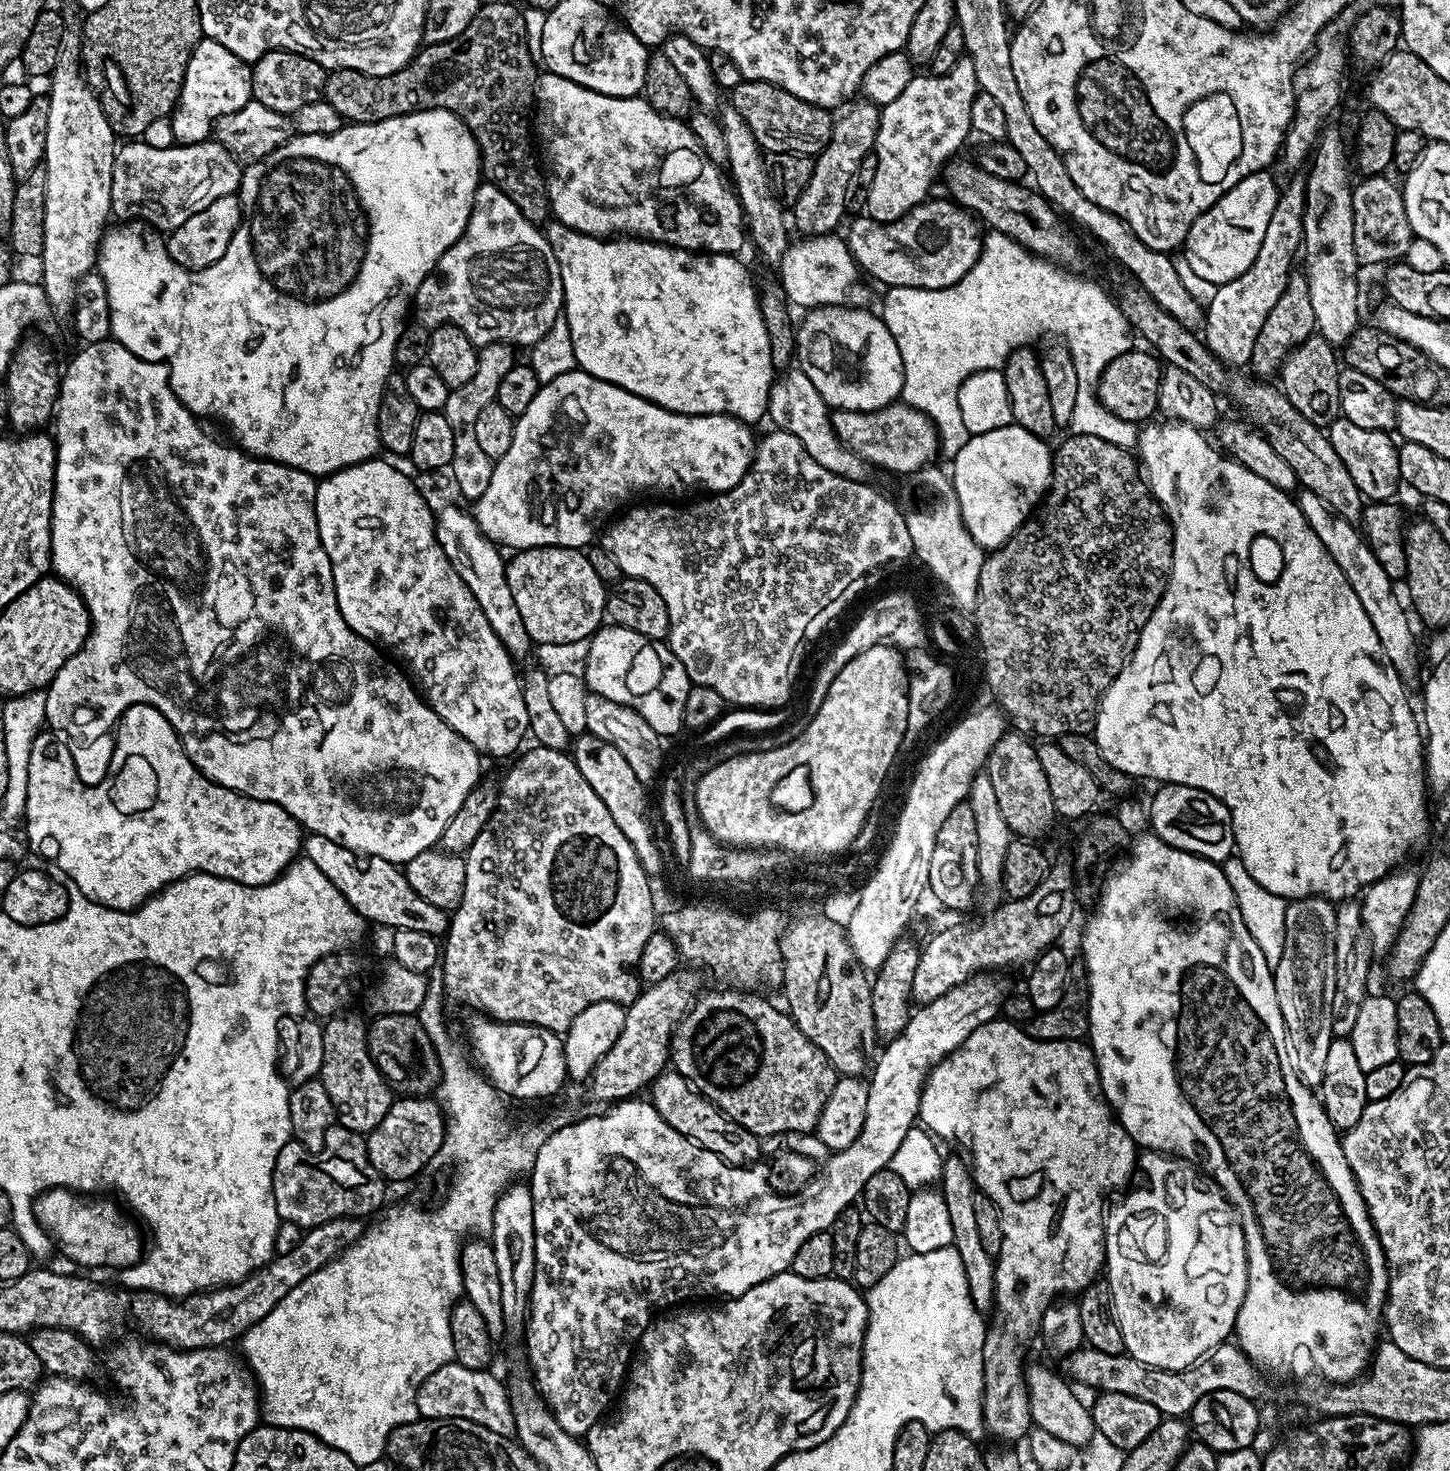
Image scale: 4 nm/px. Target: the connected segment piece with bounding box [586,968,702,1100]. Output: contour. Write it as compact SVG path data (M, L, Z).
M677 968L658 983L645 987L645 990L630 1010L624 1013L622 1031L617 1043L598 1062L597 1069L588 1079L586 1087L588 1087L590 1092L588 1094L591 1099L612 1099L617 1097L624 1100L631 1099L631 1096L650 1083L663 1070L664 1066L667 1067L670 1060L670 1041L677 1022L690 1009L697 994L701 991L699 974L701 974L699 971L692 968Z

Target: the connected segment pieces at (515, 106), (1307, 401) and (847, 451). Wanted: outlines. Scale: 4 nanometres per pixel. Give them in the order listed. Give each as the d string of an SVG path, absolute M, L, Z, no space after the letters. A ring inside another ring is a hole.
M485 3L474 22L470 22L470 26L466 26L466 30L458 34L458 38L421 47L415 58L394 74L367 76L358 70L345 68L329 71L322 99L330 102L330 106L334 106L334 110L338 110L338 114L344 117L345 121L353 124L382 122L386 118L405 116L431 108L450 110L455 116L462 118L462 122L466 122L466 126L474 134L480 147L483 175L496 184L498 190L502 190L506 198L510 198L510 202L518 206L518 210L522 210L529 222L540 226L549 219L552 207L548 197L545 169L538 156L536 161L536 156L532 153L534 136L530 131L530 113L534 108L538 79L538 67L536 68L535 62L532 61L532 56L534 52L528 47L523 11L512 4Z
M1314 334L1289 352L1288 357L1284 359L1283 368L1278 373L1278 380L1281 380L1279 380L1281 391L1290 398L1294 408L1310 422L1326 428L1340 416L1338 398L1340 370L1337 349L1330 342L1326 342L1326 338Z
M788 370L781 376L784 377L781 380L779 377L773 383L772 393L768 399L767 415L770 420L772 416L773 422L776 423L773 425L777 429L787 430L790 434L794 434L794 438L801 440L812 451L814 458L818 458L818 462L826 466L826 470L874 489L892 504L903 505L905 503L903 500L908 496L909 473L882 458L870 457L870 459L866 457L869 455L865 449L855 448L839 440L832 425L828 405L824 403L818 390L814 390L814 382L810 382L810 378L806 378L804 372Z

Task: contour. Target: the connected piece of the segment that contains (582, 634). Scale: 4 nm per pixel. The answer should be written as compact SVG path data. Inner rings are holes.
M542 544L513 551L509 556L504 581L518 614L522 614L526 634L541 649L583 645L606 616L606 581L594 570L591 555L580 546Z

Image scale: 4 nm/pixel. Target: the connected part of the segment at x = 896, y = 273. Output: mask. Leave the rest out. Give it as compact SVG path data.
M929 198L889 224L868 228L867 219L854 221L846 239L857 265L888 288L938 290L954 286L980 257L982 224L968 209L943 199Z

